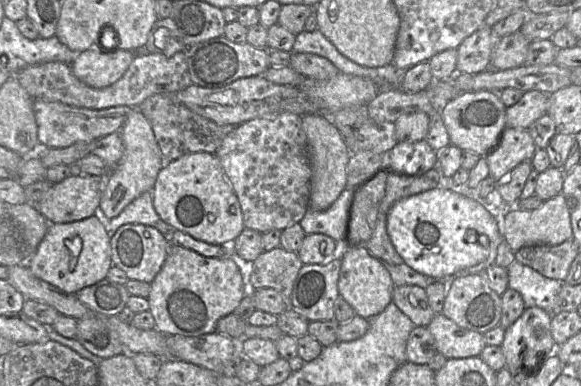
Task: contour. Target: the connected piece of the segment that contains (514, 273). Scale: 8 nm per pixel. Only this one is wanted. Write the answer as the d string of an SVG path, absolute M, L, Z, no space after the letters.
M518 261L508 267L508 287L520 293L525 308L540 307L553 314L555 298L564 281L543 276L536 270Z

